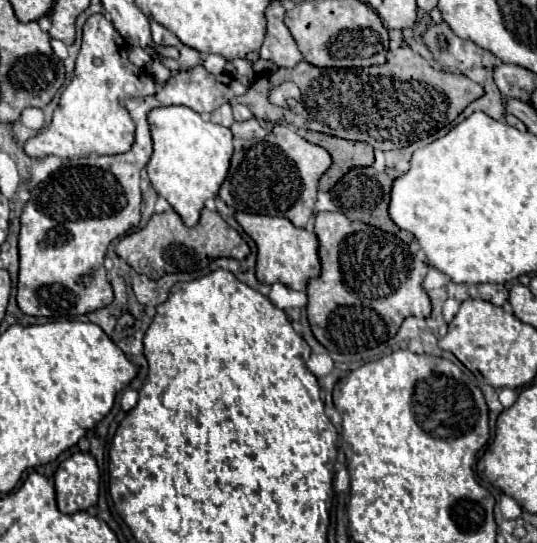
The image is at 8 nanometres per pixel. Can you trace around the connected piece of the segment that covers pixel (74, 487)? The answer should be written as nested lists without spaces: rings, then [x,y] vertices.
[[[74,452],[54,474],[56,504],[62,514],[88,510],[98,502],[100,472],[96,460],[88,452]]]

